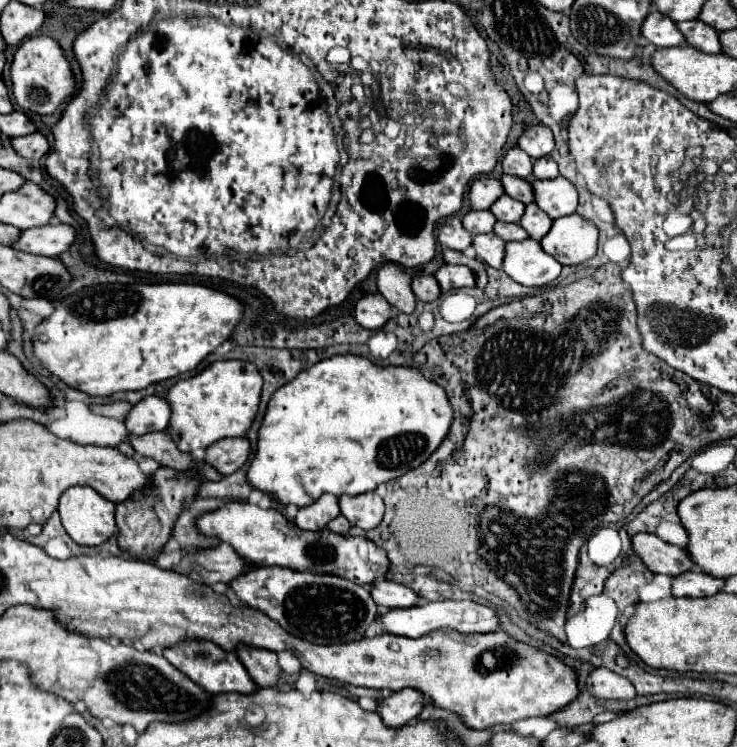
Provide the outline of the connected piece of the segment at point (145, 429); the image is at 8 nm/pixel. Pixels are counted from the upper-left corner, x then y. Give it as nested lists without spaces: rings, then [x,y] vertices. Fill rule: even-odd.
[[[147,396],[137,402],[125,418],[127,430],[133,436],[143,436],[149,432],[161,432],[169,426],[171,406],[167,398],[161,396]]]

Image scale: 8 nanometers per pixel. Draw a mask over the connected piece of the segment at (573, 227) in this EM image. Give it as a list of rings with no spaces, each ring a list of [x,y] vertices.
[[[569,214],[553,222],[551,230],[541,240],[541,246],[547,254],[567,266],[593,258],[597,254],[597,242],[597,226],[579,214]]]

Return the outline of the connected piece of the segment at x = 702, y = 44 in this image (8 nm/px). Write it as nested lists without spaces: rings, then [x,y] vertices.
[[[689,20],[689,22],[679,22],[679,30],[685,34],[687,44],[703,50],[703,52],[721,52],[721,42],[719,42],[719,32],[707,26],[701,20]]]

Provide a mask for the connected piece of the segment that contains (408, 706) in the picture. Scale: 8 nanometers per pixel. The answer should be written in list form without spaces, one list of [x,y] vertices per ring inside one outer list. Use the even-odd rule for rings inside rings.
[[[403,688],[399,692],[389,694],[389,698],[377,700],[377,714],[389,728],[409,724],[419,716],[421,708],[423,708],[423,696],[413,688]]]

